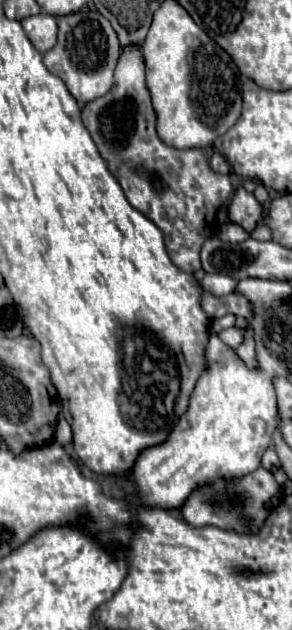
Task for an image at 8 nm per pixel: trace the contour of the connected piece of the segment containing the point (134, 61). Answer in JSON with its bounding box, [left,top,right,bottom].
[83,43,233,273]

